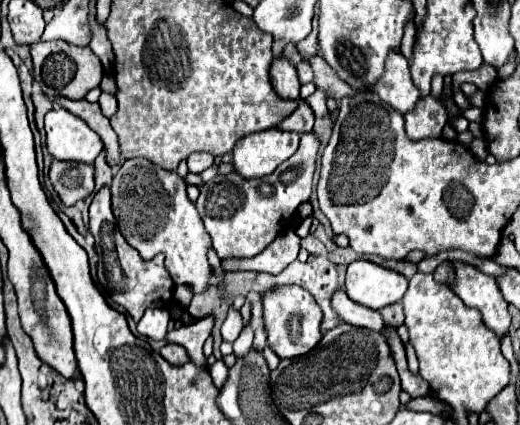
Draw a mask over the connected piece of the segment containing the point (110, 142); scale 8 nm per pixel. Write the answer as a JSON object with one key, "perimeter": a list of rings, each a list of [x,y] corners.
{"perimeter":[[[57,98],[57,102],[73,112],[75,116],[83,118],[99,136],[101,140],[105,142],[105,148],[107,148],[107,162],[111,166],[119,166],[121,164],[121,156],[119,156],[119,146],[117,146],[117,134],[113,134],[113,128],[109,124],[109,118],[105,118],[101,114],[101,108],[99,104],[93,104],[93,102],[87,102],[85,98],[83,100],[69,100],[69,98]]]}

